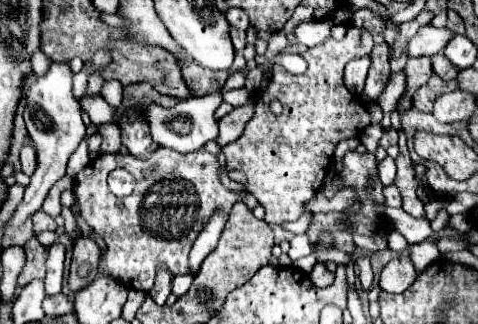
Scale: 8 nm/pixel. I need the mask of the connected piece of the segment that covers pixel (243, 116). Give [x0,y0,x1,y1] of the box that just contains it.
[216,104,254,146]

